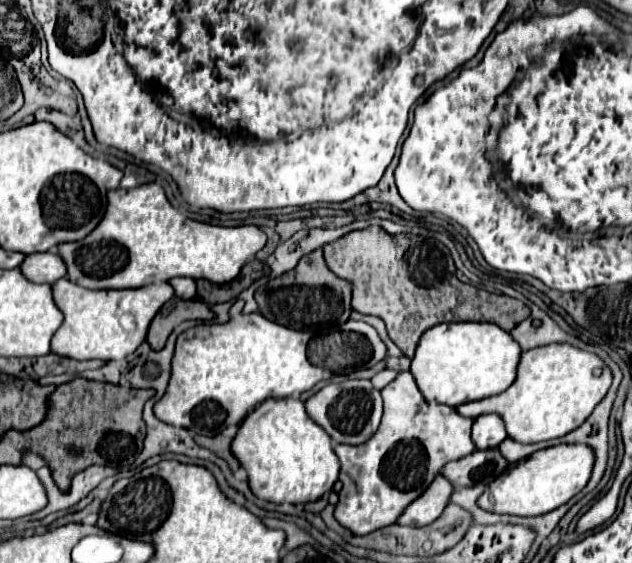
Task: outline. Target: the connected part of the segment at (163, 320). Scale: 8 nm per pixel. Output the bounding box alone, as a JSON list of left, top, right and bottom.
[147,299,213,351]

